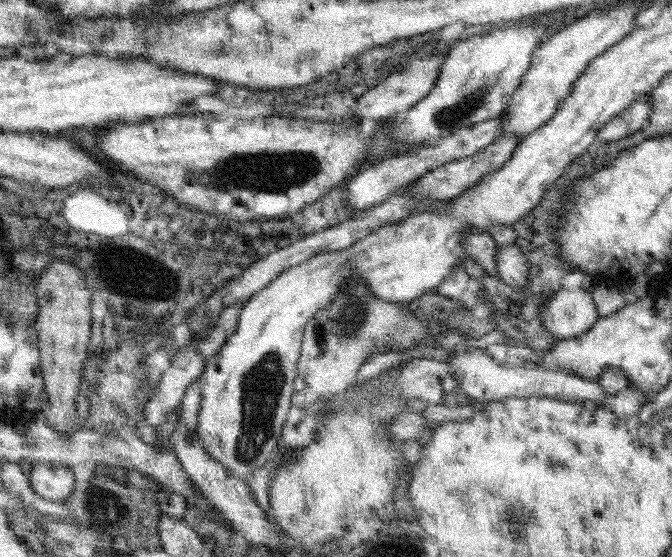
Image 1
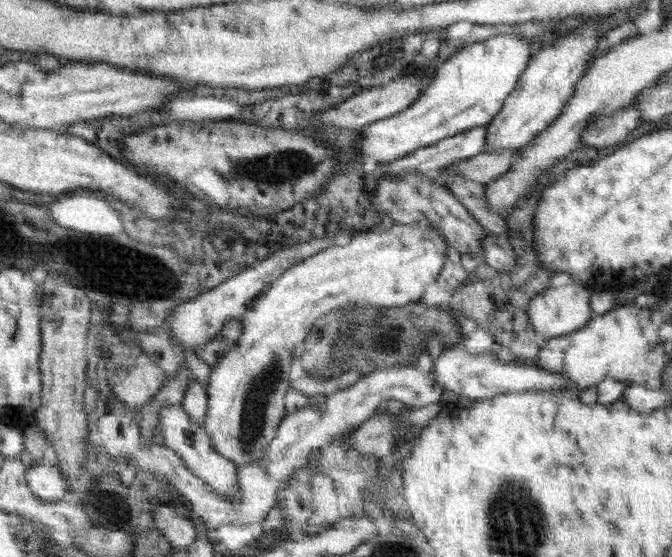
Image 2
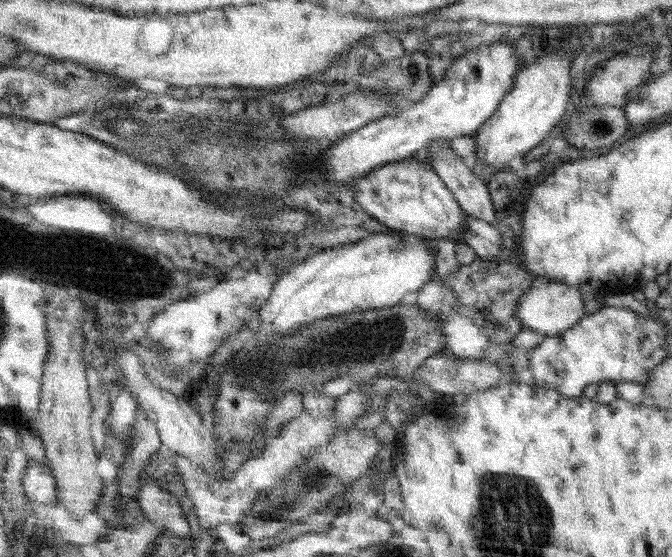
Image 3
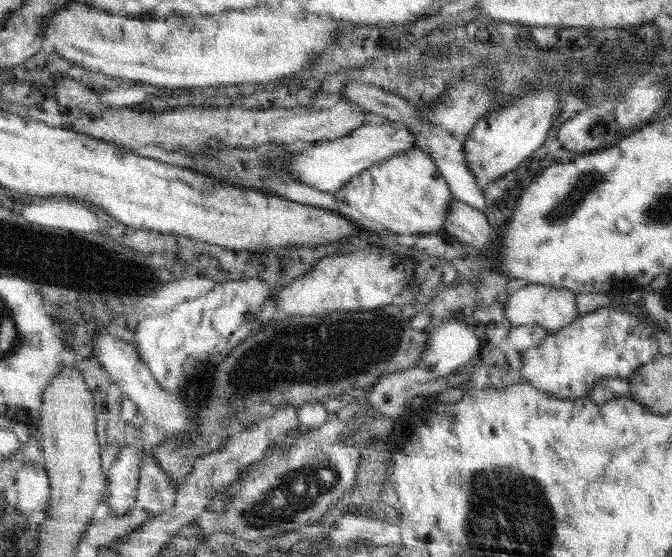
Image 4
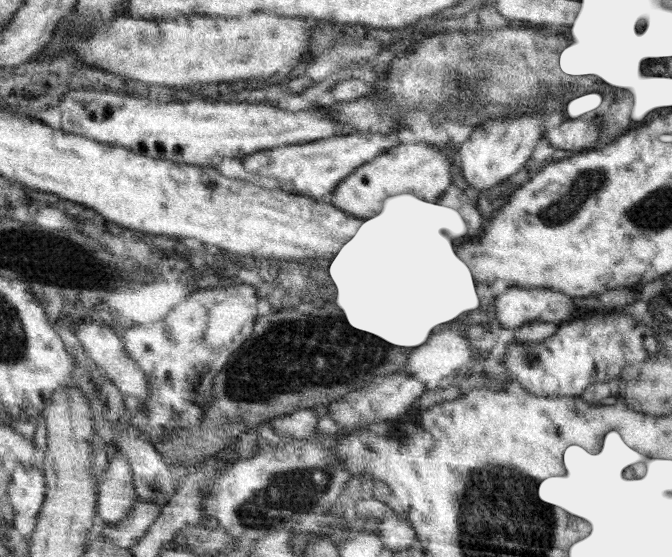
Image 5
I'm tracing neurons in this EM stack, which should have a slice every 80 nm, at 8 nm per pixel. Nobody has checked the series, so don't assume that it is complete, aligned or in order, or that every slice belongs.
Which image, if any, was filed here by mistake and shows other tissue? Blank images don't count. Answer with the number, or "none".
none

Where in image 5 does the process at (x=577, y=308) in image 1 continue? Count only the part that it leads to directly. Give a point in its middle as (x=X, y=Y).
(x=516, y=307)

